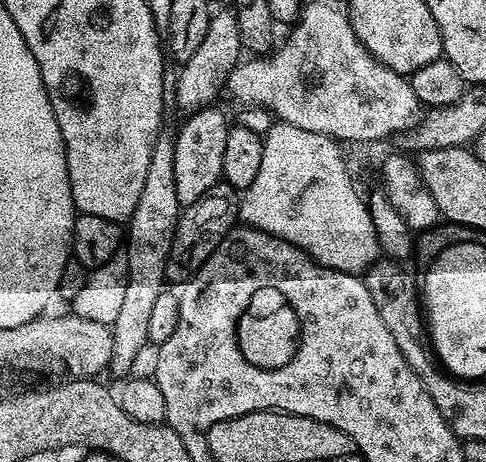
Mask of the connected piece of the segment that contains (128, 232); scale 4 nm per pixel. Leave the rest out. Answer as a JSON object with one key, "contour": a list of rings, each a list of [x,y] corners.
{"contour":[[[164,127],[155,140],[153,155],[149,155],[149,171],[145,174],[145,187],[141,199],[125,225],[125,256],[127,259],[127,286],[121,311],[112,323],[113,355],[109,373],[123,379],[132,372],[135,360],[143,348],[148,348],[147,328],[153,302],[165,292],[165,274],[171,255],[171,240],[179,225],[181,206],[177,199],[177,183],[173,180],[173,151],[175,133]]]}

